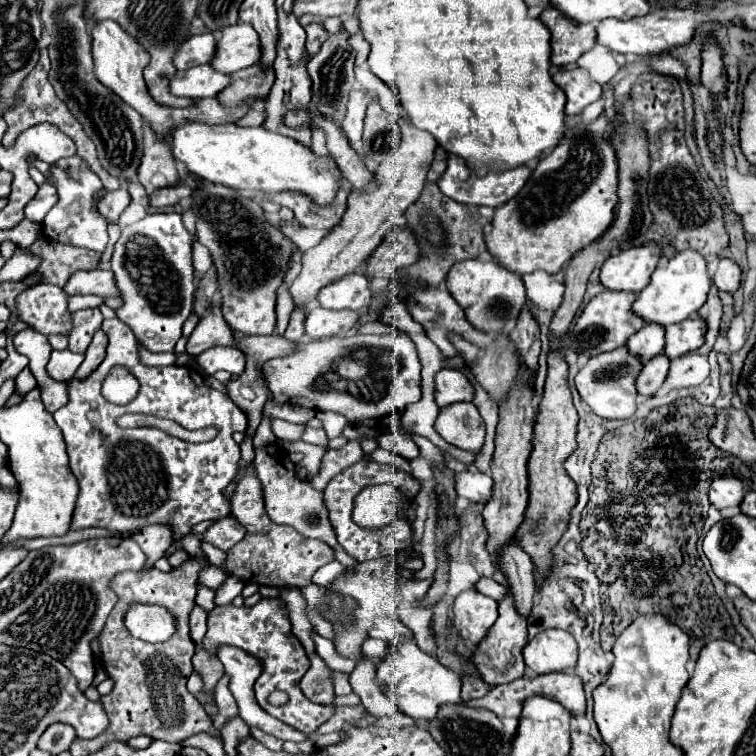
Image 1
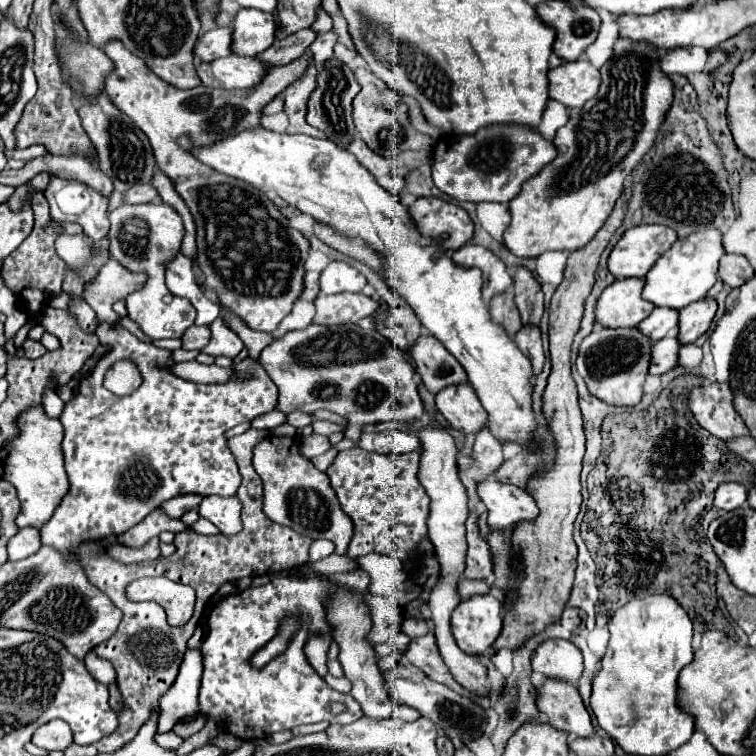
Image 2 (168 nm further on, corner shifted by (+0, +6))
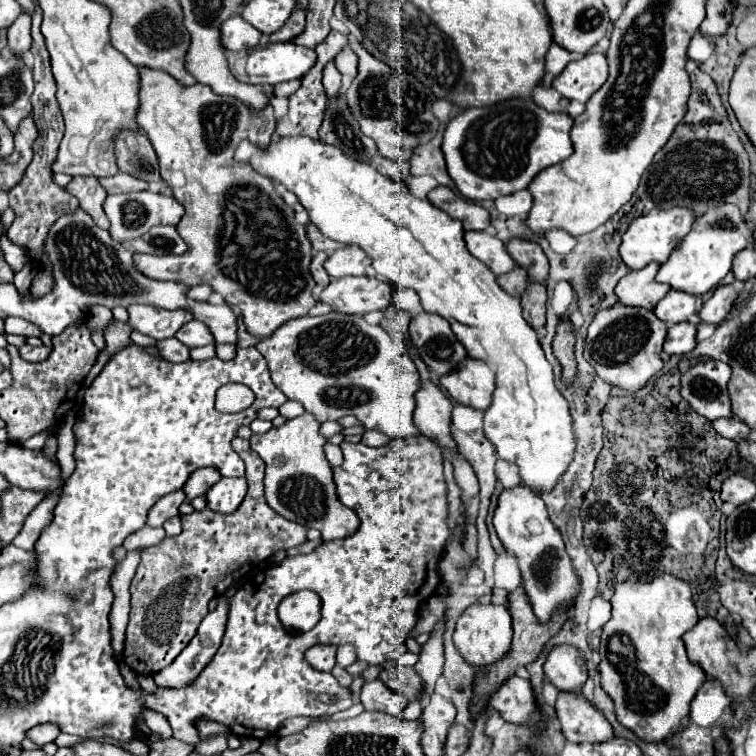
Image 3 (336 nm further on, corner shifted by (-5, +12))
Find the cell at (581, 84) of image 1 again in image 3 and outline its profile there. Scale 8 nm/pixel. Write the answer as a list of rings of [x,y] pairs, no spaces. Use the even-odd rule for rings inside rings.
[[[588,52],[584,58],[570,62],[552,86],[568,100],[588,102],[590,96],[606,82],[608,64],[606,56],[600,52]]]

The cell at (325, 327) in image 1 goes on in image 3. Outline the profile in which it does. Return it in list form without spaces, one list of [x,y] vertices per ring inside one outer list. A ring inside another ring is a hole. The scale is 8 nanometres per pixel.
[[[344,276],[332,280],[320,294],[320,302],[328,304],[334,312],[344,312],[344,314],[368,314],[374,310],[386,310],[390,298],[392,298],[392,284],[370,276]]]

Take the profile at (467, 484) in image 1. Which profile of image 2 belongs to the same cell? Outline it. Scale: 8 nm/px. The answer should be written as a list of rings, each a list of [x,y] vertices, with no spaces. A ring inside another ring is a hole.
[[[483,482],[477,490],[489,512],[489,526],[495,532],[513,532],[519,522],[533,522],[539,514],[535,500],[527,490],[501,482]]]

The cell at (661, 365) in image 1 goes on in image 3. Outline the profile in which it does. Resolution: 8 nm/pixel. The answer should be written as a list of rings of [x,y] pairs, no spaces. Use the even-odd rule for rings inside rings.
[[[680,322],[668,330],[664,352],[670,356],[686,354],[694,350],[694,346],[696,346],[696,326],[690,322]]]

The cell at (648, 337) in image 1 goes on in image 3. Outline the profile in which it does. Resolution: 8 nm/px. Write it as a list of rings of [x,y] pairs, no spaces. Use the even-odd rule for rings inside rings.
[[[670,290],[664,296],[664,300],[660,300],[660,304],[654,308],[654,314],[668,326],[686,322],[694,312],[696,312],[696,298],[692,294],[678,290]]]

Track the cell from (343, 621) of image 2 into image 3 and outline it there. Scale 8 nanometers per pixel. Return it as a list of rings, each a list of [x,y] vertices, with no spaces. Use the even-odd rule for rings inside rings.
[[[378,678],[372,682],[364,682],[360,700],[364,704],[364,710],[380,710],[380,712],[388,712],[394,716],[400,716],[406,706],[406,698],[390,690]]]

